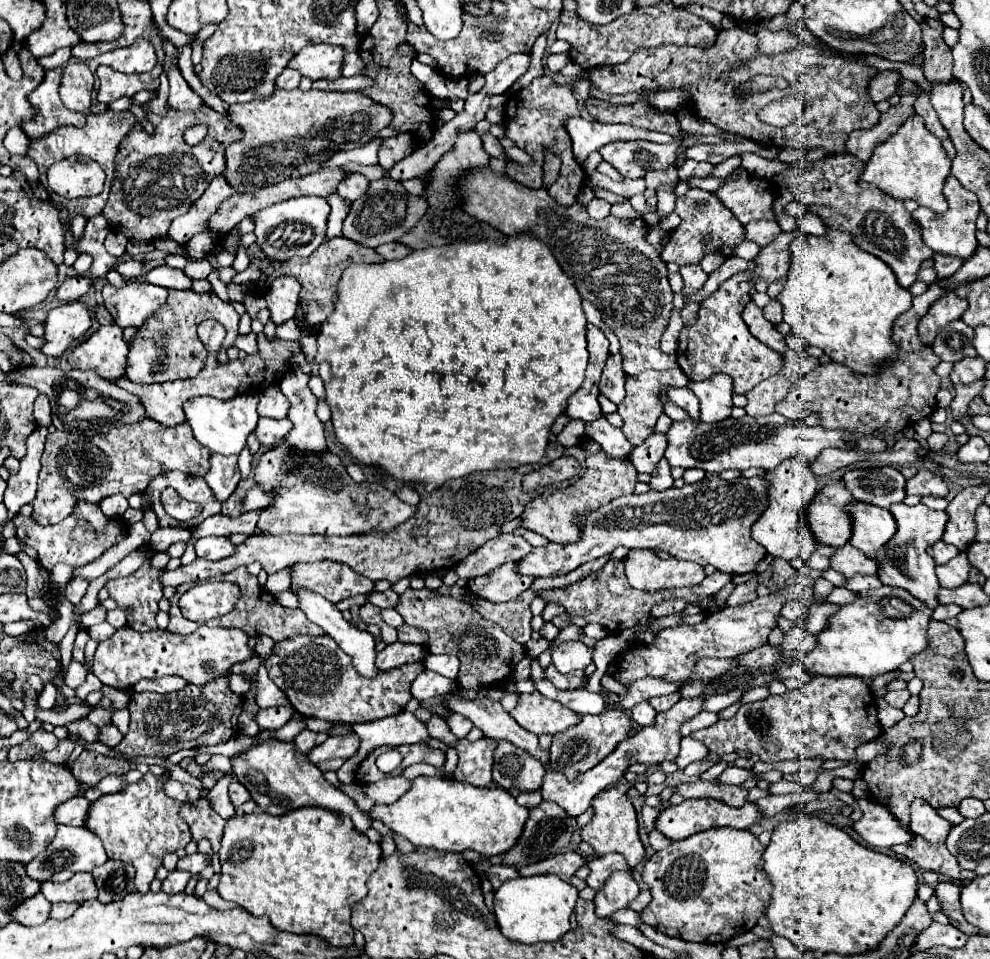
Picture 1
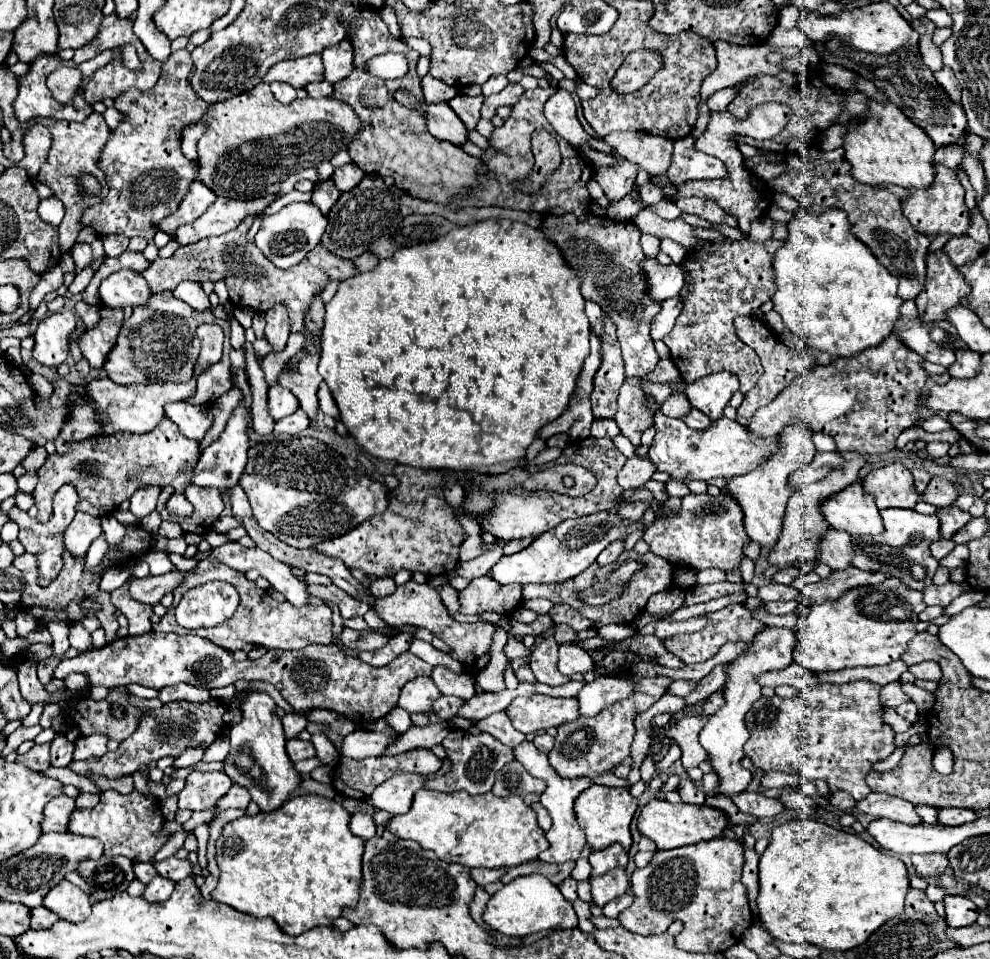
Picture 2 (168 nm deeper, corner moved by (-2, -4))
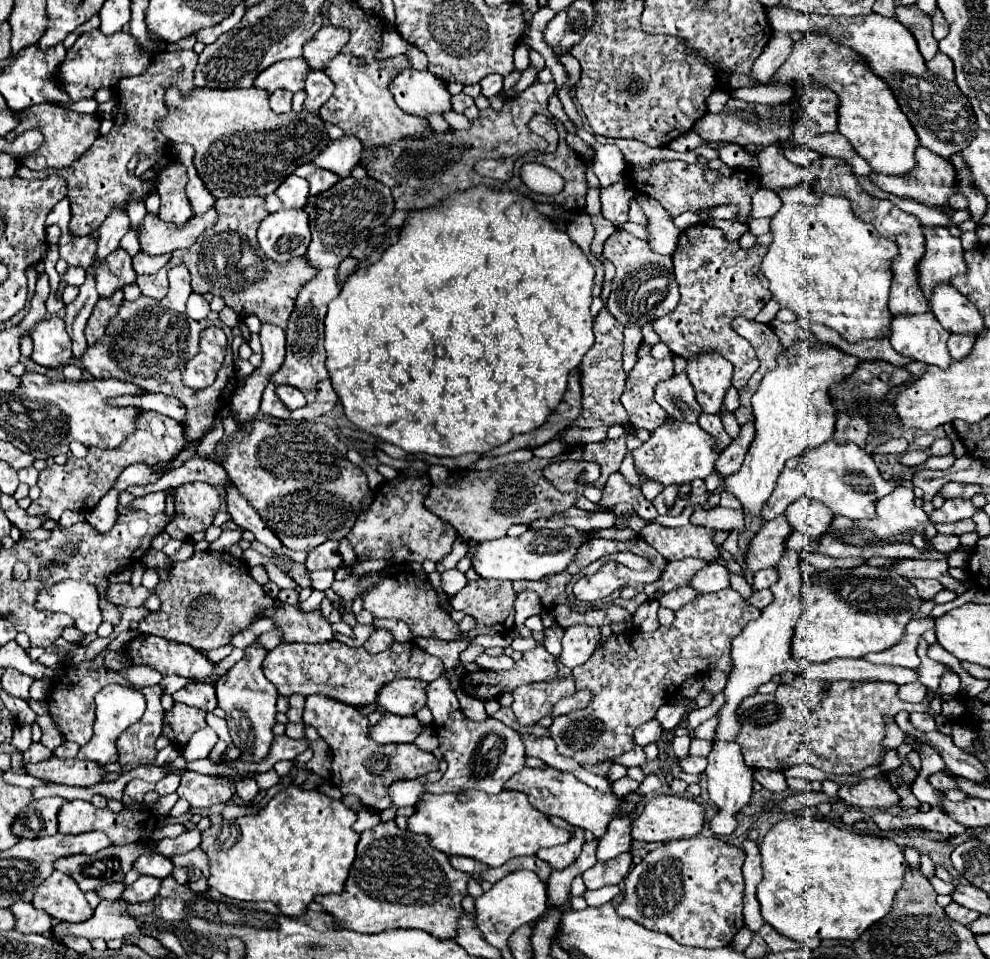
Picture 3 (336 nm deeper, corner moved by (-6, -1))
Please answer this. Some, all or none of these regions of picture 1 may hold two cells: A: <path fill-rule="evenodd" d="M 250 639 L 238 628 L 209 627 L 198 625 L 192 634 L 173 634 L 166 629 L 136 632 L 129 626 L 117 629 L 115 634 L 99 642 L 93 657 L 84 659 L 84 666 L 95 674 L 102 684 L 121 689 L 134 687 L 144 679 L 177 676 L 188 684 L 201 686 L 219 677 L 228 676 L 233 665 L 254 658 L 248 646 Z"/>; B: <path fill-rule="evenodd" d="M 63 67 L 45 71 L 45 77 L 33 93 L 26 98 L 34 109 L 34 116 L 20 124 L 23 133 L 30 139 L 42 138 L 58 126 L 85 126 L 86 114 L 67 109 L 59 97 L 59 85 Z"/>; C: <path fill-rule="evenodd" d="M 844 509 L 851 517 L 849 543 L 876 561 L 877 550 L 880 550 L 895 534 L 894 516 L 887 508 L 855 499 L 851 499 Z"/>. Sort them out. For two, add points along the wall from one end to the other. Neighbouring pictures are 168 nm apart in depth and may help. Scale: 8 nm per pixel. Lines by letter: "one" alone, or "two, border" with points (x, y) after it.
A: one
B: one
C: one

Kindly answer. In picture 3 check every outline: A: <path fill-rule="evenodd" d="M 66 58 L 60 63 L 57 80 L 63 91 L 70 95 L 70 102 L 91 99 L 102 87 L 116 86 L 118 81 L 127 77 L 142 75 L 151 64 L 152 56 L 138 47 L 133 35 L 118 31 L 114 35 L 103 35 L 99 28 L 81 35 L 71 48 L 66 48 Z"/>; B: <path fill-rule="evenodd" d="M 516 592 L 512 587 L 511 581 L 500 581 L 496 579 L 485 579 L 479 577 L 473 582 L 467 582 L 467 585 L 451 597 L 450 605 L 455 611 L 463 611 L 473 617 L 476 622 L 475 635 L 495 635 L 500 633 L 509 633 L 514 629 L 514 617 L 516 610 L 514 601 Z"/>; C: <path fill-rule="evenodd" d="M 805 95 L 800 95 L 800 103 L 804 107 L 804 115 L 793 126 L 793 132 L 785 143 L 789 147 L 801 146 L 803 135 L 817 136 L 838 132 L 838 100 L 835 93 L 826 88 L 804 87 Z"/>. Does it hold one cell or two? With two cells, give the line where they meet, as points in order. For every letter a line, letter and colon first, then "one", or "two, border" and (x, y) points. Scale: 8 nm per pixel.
A: one
B: one
C: one

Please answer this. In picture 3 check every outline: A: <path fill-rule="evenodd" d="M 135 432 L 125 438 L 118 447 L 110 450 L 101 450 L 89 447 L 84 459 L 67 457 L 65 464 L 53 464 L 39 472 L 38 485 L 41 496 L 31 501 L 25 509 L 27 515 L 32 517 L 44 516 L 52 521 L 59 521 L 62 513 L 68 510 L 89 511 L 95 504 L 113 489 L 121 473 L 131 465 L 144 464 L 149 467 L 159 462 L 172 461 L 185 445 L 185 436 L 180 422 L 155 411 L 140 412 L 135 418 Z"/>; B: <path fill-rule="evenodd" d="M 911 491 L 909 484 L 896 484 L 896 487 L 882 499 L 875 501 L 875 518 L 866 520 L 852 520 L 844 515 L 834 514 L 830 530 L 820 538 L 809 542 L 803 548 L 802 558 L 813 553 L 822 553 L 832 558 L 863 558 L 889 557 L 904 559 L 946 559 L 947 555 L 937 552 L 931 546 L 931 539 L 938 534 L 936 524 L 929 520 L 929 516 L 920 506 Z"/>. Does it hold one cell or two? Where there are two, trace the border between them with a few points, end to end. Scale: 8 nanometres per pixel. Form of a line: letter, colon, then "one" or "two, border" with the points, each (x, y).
A: one
B: one

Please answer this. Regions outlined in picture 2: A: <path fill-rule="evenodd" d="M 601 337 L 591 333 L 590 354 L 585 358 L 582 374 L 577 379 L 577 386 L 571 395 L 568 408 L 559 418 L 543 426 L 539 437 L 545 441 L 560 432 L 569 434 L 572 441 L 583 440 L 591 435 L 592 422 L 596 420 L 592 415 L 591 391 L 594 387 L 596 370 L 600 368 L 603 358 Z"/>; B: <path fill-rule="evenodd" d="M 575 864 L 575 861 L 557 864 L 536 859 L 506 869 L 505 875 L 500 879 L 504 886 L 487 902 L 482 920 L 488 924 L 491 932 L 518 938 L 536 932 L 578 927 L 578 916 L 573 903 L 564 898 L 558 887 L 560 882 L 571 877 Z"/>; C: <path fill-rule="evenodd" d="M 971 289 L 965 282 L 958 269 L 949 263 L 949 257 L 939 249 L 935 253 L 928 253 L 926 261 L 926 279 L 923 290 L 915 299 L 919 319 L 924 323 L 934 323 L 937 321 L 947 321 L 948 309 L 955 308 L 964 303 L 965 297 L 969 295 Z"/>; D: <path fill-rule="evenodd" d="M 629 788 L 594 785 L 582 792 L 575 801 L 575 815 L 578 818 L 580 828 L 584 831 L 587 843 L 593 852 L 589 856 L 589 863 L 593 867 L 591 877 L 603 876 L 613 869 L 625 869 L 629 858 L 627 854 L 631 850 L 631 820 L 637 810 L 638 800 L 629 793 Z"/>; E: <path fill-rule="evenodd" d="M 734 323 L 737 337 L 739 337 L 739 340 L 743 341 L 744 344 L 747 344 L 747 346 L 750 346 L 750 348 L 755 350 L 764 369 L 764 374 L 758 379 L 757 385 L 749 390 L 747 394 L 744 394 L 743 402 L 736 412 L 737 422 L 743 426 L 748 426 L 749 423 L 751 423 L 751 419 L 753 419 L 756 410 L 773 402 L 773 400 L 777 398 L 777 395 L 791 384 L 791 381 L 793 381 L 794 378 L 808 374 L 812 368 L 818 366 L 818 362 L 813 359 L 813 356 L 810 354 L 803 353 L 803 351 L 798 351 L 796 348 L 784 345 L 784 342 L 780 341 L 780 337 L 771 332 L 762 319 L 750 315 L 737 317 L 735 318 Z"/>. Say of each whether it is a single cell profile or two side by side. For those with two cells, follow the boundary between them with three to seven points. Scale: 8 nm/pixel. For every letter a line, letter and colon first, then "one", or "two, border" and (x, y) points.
A: one
B: two, border (504, 885), (515, 877), (531, 873), (540, 873), (557, 885)
C: one
D: two, border (593, 851), (606, 848), (612, 843), (618, 843), (627, 852)
E: one

